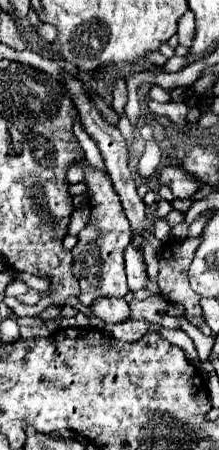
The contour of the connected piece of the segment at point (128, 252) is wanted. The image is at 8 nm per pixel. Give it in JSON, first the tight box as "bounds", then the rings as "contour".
{"bounds":[124,243,146,291],"contour":[[[132,243],[124,249],[124,261],[126,261],[126,275],[128,275],[128,287],[130,291],[144,289],[146,285],[146,263],[142,257],[142,251],[138,251]]]}

